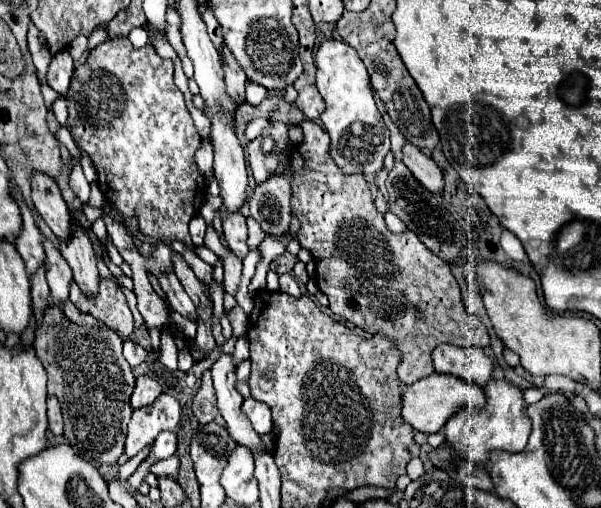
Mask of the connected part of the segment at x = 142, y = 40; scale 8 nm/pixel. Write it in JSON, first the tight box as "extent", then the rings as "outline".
{"extent":[128,29,148,47],"outline":[[[132,29],[130,31],[130,35],[128,35],[128,39],[130,39],[130,43],[134,45],[134,47],[144,47],[144,45],[148,45],[148,33],[146,33],[146,29]]]}

